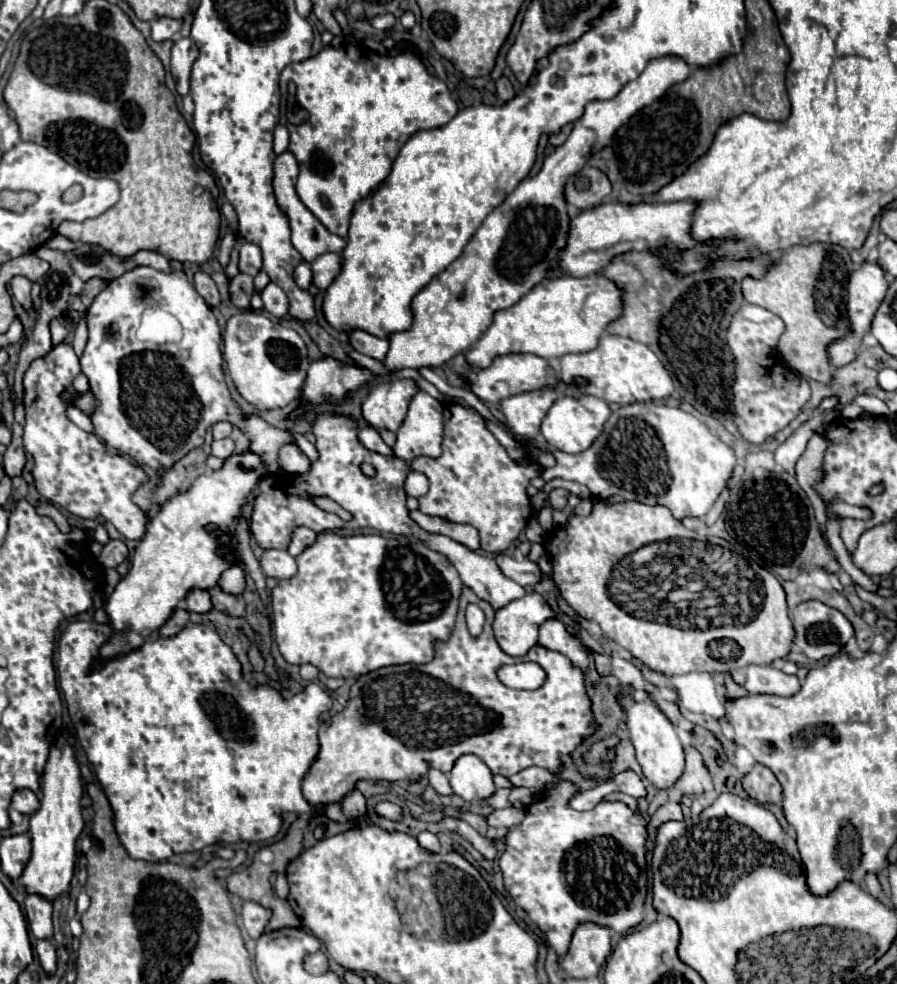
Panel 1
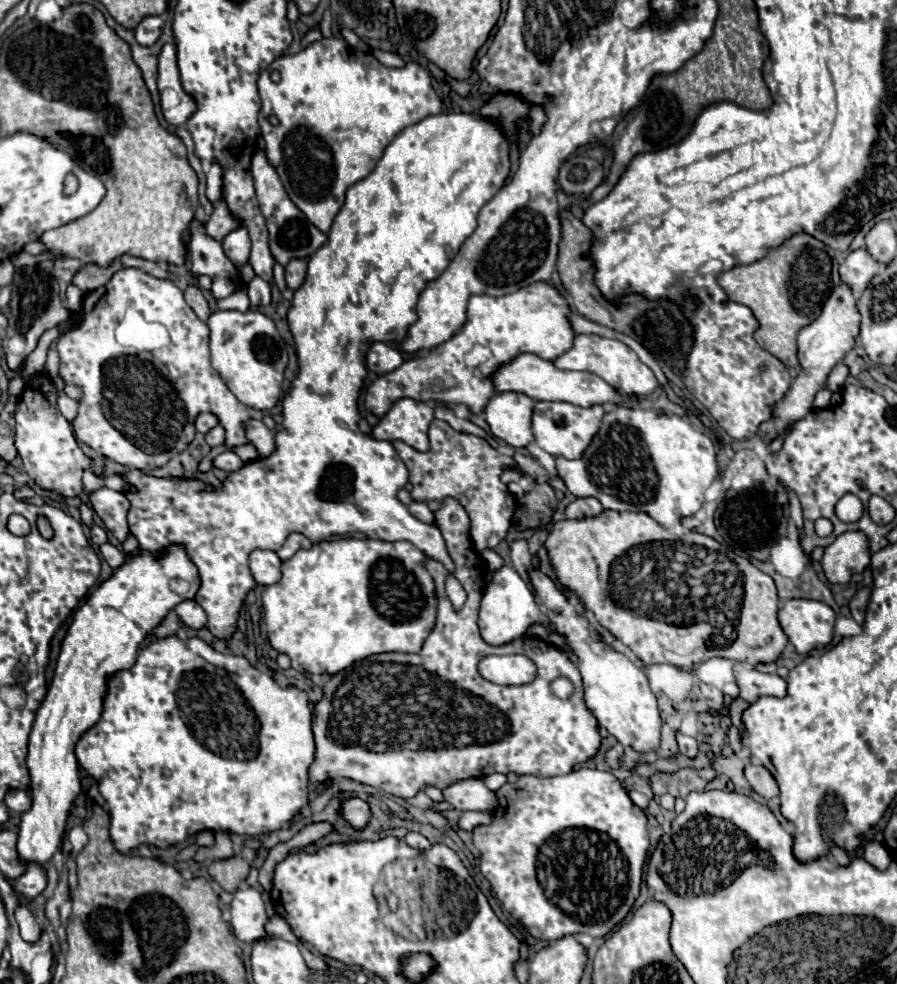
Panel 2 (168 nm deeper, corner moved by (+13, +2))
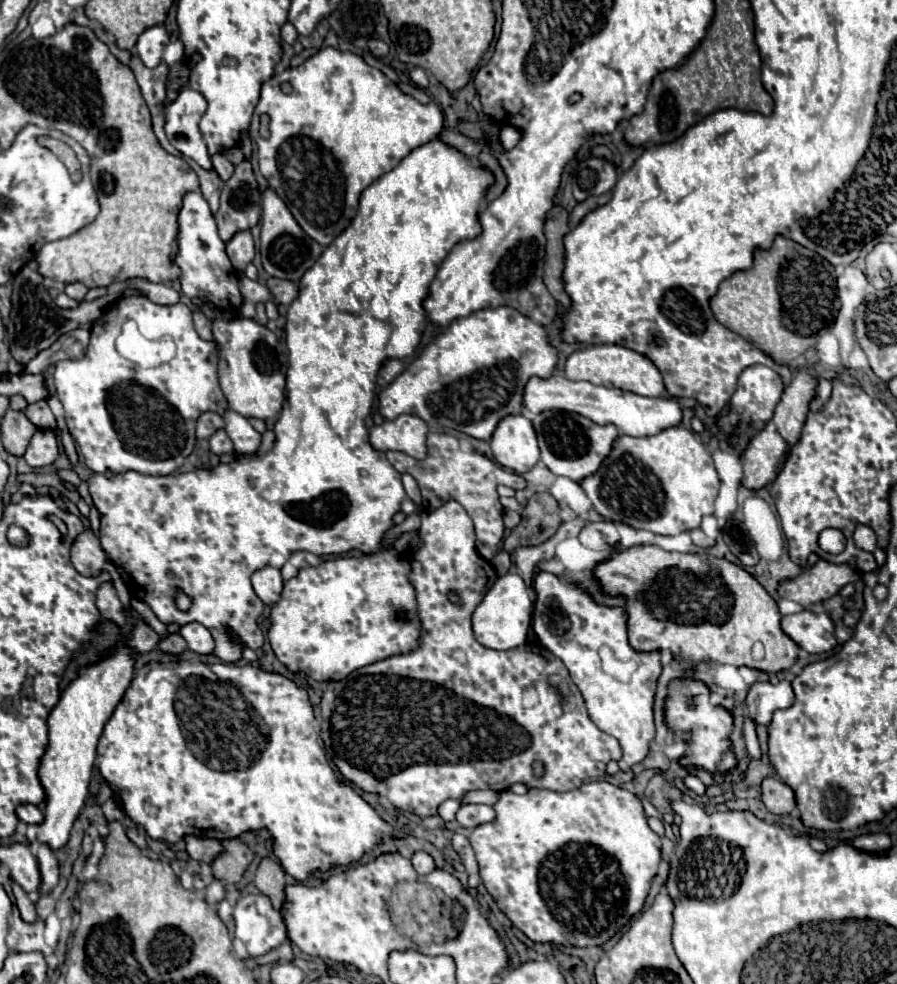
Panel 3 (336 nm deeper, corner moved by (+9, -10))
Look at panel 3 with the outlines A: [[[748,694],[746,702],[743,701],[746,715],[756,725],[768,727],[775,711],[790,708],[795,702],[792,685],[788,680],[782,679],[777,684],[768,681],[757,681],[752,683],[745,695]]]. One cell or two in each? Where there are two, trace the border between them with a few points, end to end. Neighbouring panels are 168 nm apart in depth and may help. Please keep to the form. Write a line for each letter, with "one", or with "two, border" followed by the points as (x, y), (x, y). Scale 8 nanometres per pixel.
A: one

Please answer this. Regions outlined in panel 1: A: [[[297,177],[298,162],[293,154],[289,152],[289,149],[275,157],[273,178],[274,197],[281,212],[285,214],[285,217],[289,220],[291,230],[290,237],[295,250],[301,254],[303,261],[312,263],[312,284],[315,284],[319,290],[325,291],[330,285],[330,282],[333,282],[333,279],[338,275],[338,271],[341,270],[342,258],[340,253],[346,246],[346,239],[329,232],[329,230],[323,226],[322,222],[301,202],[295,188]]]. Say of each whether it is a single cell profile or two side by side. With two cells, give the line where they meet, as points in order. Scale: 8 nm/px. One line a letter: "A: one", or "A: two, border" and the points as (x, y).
A: two, border (339, 253), (321, 253), (312, 262)

